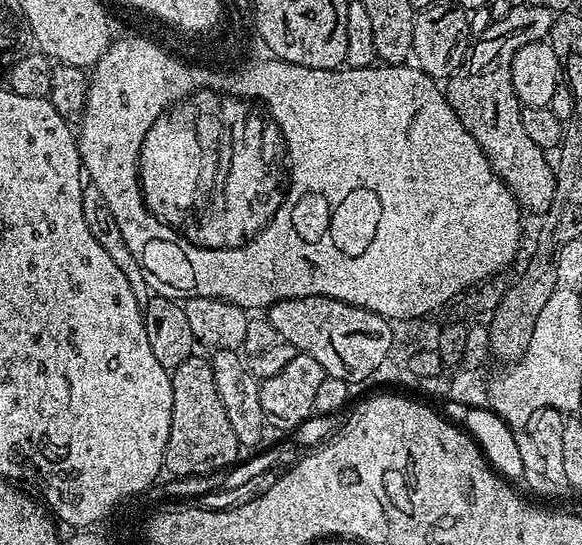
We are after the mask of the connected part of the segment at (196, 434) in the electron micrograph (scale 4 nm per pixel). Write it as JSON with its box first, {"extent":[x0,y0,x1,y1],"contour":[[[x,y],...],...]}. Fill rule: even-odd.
{"extent":[165,355,240,478],"contour":[[[201,355],[184,359],[184,363],[180,363],[180,367],[170,373],[170,382],[172,427],[168,431],[165,472],[170,472],[175,478],[193,477],[210,475],[218,471],[214,469],[225,470],[233,466],[239,460],[240,446],[220,396],[217,395],[211,362]]]}

